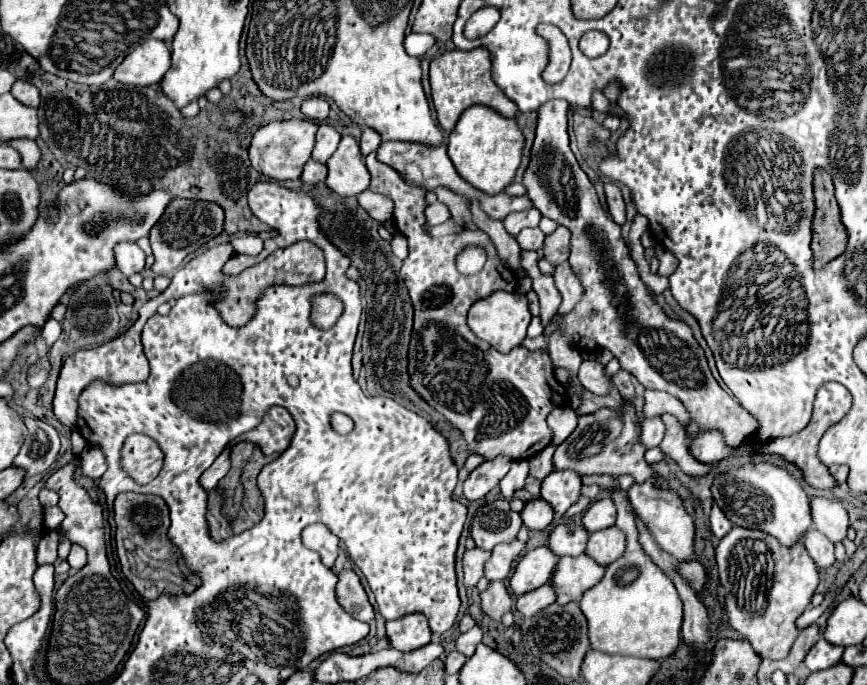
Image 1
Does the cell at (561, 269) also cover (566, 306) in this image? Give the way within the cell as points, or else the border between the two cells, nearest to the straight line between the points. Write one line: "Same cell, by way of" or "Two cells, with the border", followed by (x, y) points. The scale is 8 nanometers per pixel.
Same cell, by way of (564, 289)

